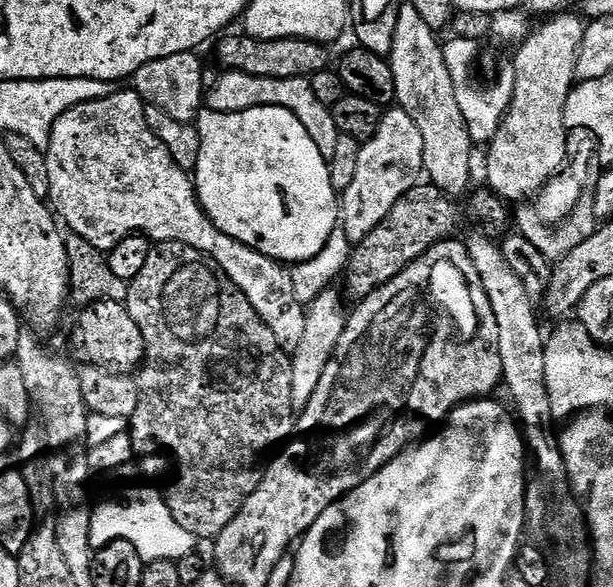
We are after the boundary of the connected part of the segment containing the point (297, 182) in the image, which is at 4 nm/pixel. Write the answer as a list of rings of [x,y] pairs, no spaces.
[[[265,105],[241,113],[202,110],[195,121],[199,156],[195,187],[201,209],[220,232],[286,266],[315,258],[339,224],[339,193],[332,188],[329,163],[289,109]]]

